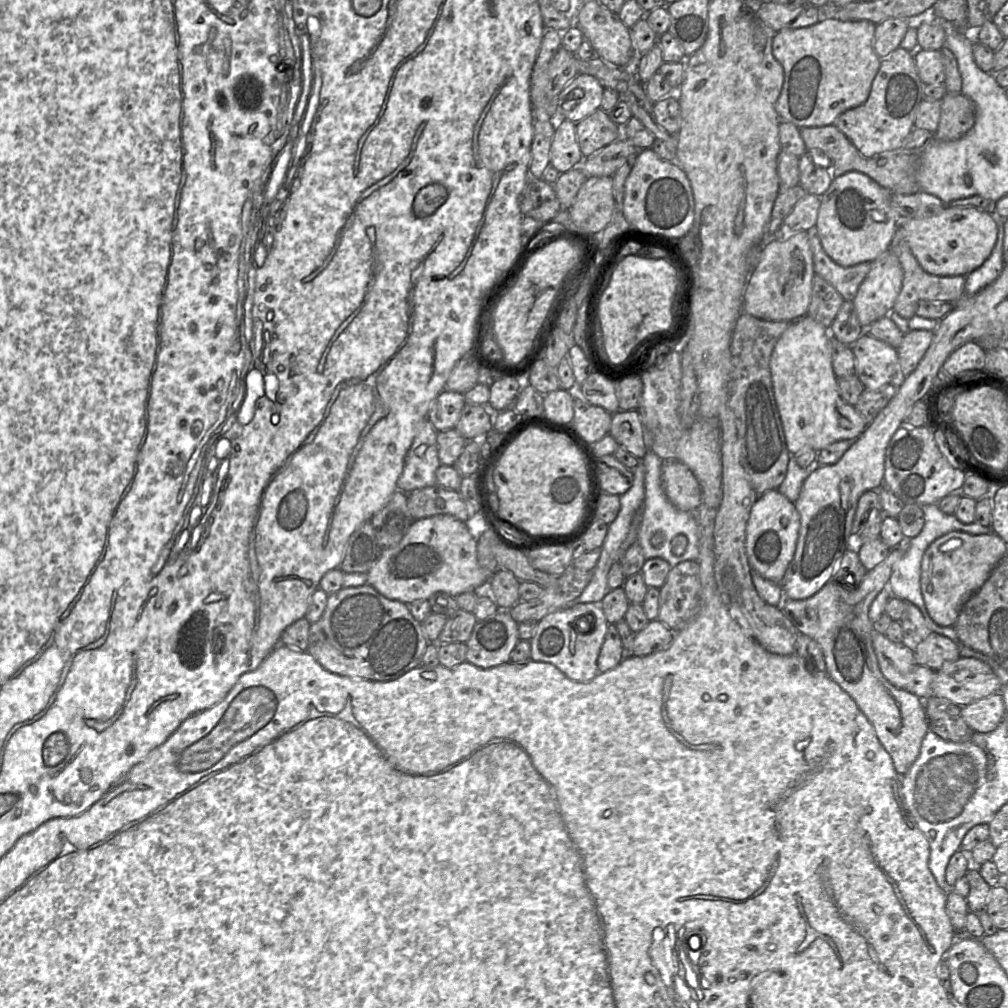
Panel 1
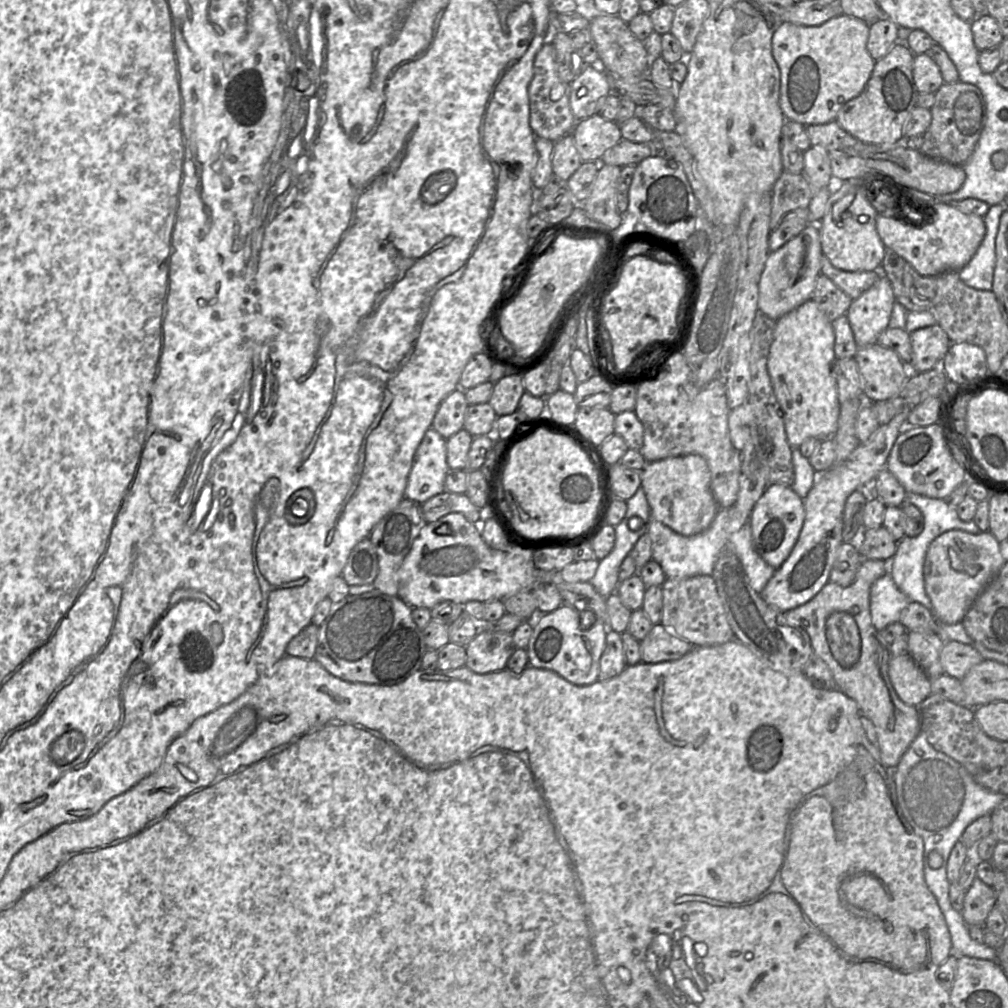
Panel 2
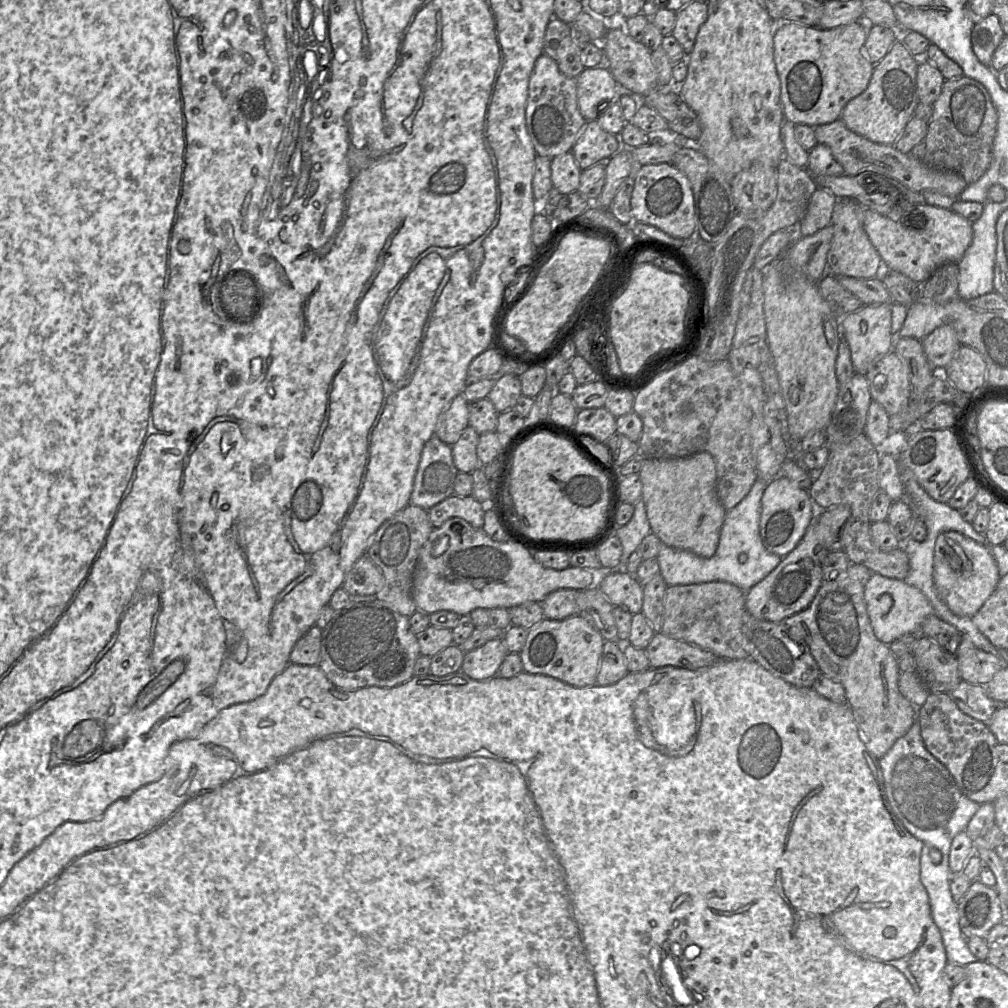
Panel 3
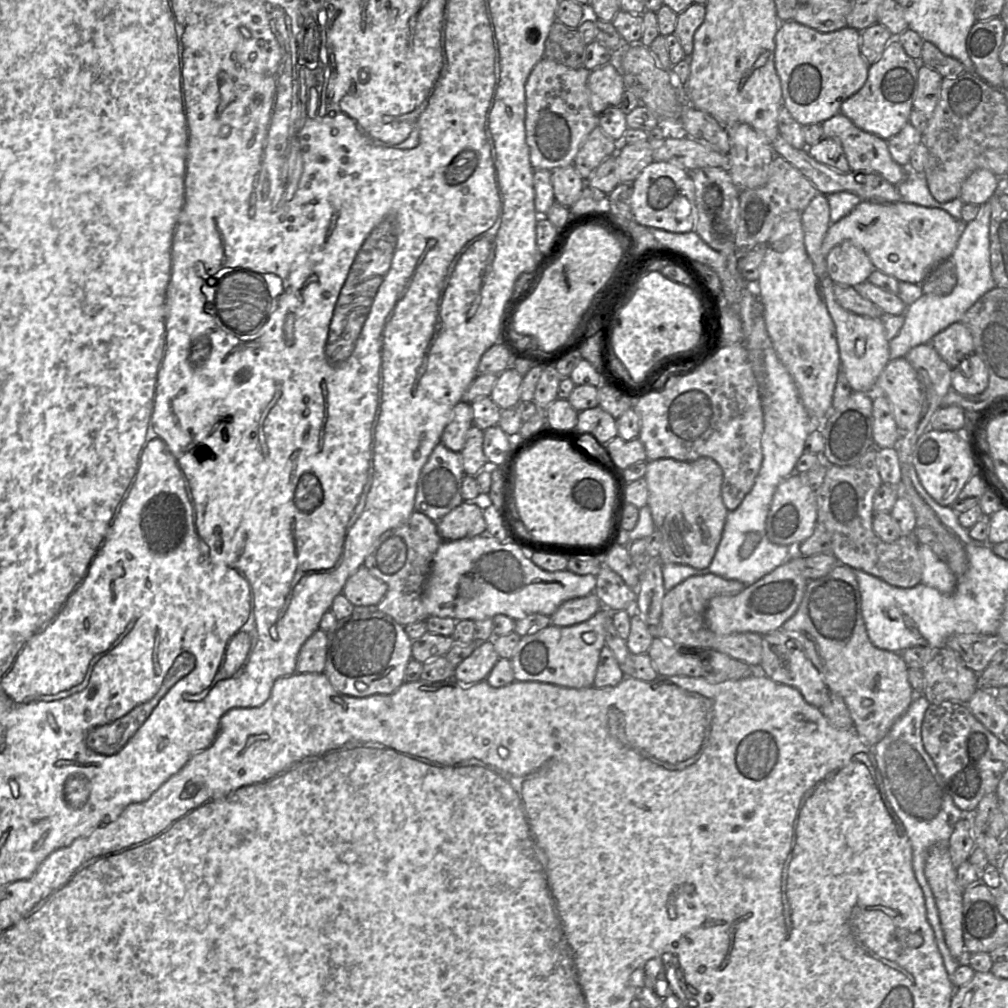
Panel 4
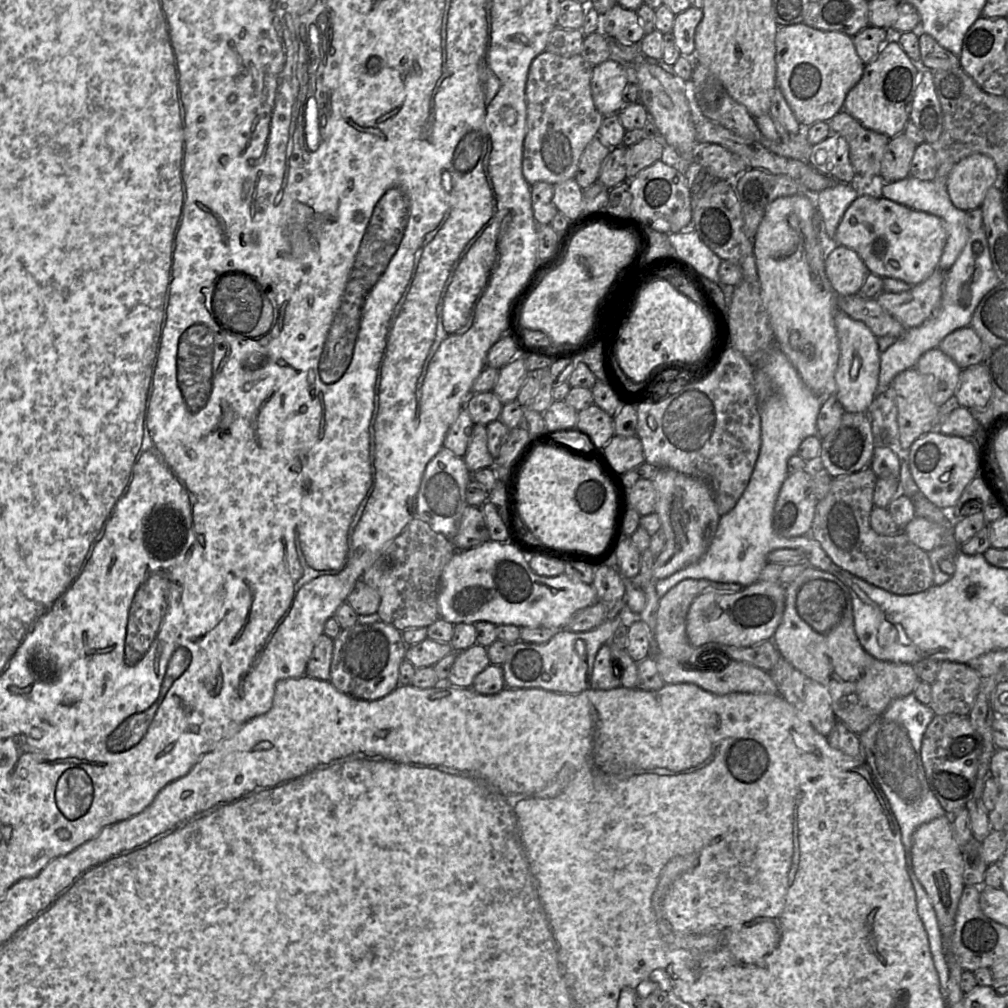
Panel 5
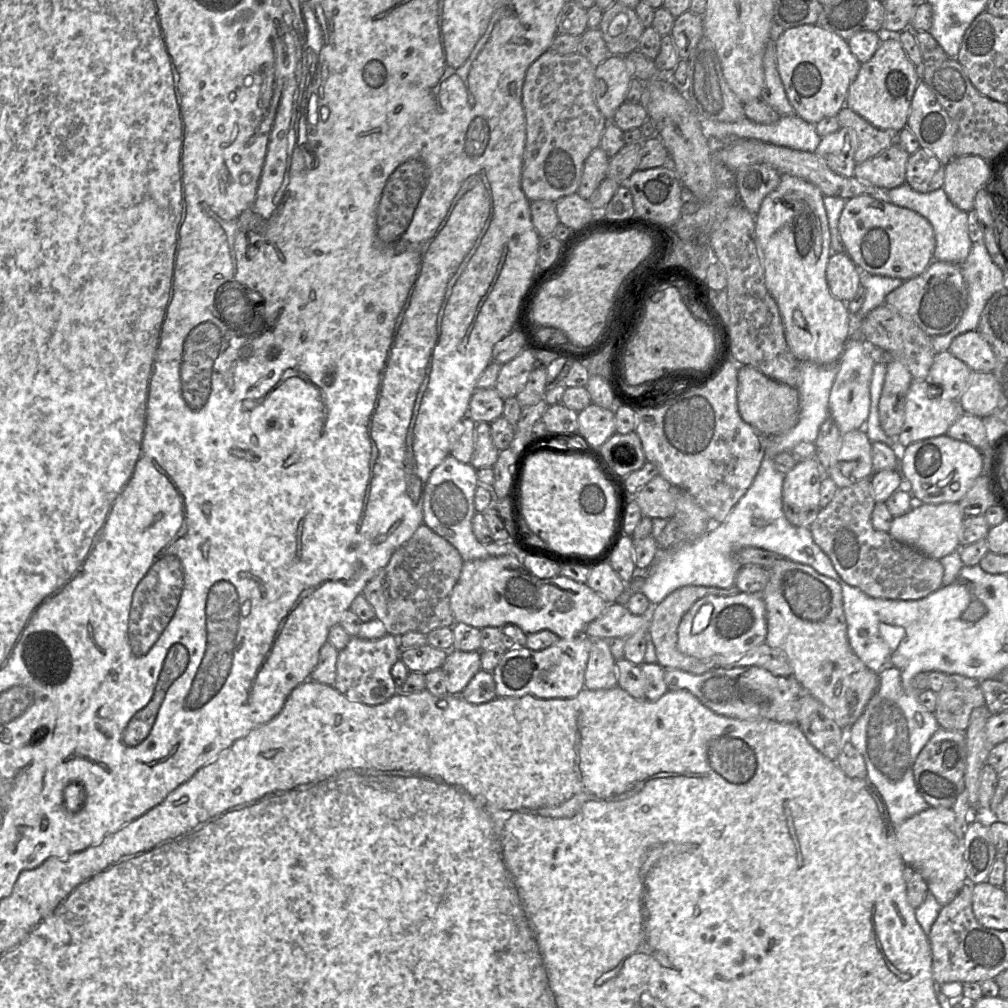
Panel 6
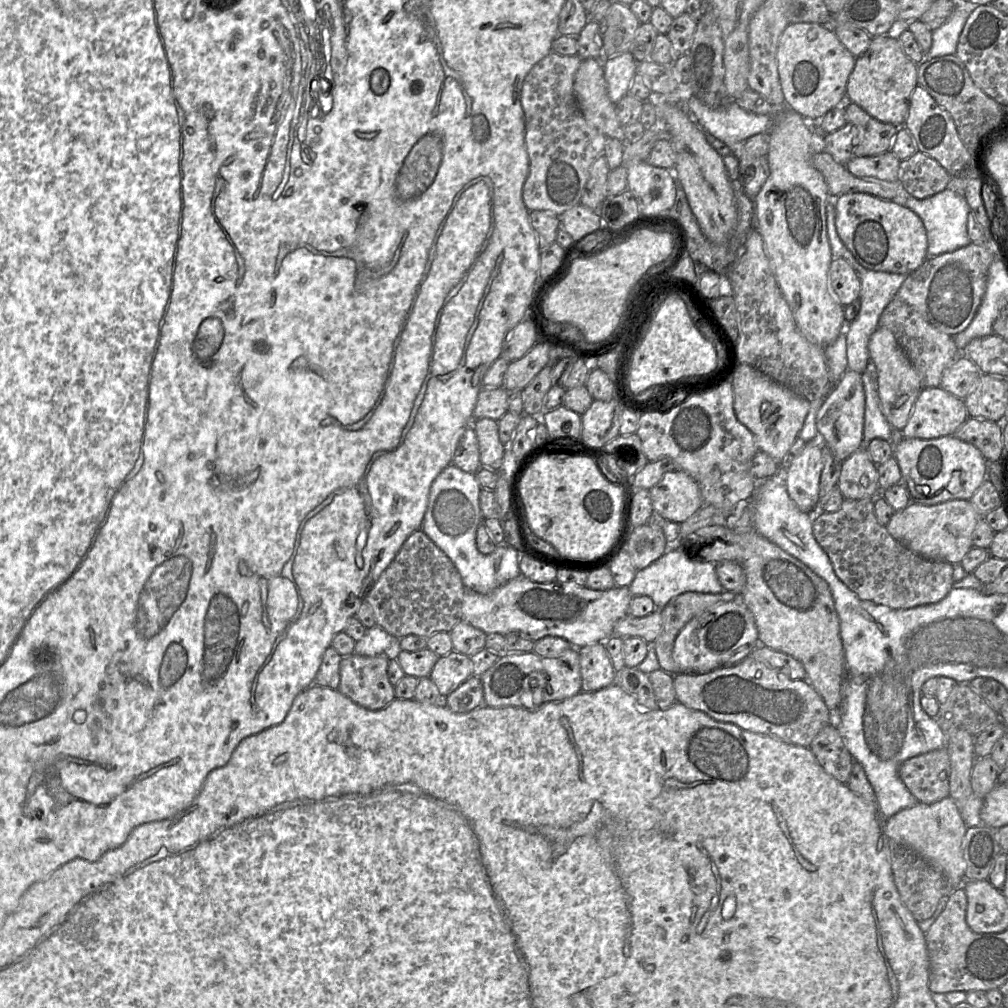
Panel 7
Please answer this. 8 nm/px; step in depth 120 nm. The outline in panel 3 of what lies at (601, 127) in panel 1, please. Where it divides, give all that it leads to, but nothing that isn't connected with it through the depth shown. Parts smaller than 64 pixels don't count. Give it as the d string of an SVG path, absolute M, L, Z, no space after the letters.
M587 121L572 153L579 168L586 170L598 163L606 163L622 148L619 135L604 131L598 121Z

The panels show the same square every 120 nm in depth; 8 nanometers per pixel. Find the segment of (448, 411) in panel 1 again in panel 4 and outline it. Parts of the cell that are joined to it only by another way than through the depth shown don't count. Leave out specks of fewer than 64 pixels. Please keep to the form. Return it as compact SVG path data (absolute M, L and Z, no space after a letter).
M460 401L454 407L451 420L441 435L441 443L449 450L460 453L465 445L467 433L473 425L471 403Z

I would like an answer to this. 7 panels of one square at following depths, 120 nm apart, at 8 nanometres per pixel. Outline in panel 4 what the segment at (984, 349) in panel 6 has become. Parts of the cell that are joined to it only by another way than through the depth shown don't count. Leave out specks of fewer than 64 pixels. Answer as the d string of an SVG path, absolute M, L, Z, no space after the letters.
M961 321L936 334L930 343L952 368L975 352L971 332Z

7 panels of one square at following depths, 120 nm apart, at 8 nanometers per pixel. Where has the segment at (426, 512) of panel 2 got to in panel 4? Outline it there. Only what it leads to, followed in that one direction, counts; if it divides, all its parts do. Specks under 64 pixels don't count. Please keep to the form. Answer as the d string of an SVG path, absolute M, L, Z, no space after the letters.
M463 501L435 524L439 535L444 541L487 533L483 510L476 501Z

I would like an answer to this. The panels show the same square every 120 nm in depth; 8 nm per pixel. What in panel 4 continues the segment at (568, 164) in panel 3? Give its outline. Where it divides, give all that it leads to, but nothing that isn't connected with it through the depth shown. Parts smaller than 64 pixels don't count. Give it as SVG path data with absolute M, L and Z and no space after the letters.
M573 165L553 169L551 181L555 201L567 208L577 201L586 185Z

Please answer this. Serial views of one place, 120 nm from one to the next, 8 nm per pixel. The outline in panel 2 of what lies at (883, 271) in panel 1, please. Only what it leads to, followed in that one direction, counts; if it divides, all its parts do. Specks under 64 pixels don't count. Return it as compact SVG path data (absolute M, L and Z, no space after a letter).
M882 273L875 284L852 301L846 315L858 348L876 343L879 335L889 327L895 301L892 285Z

